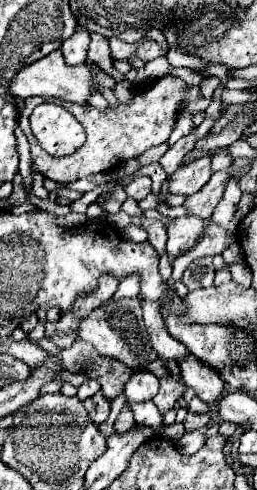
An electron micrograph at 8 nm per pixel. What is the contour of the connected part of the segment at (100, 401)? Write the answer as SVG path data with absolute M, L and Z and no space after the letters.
M95 393L93 397L85 399L83 407L87 409L89 419L95 421L95 425L101 425L109 417L109 411L111 411L111 403L101 393Z

